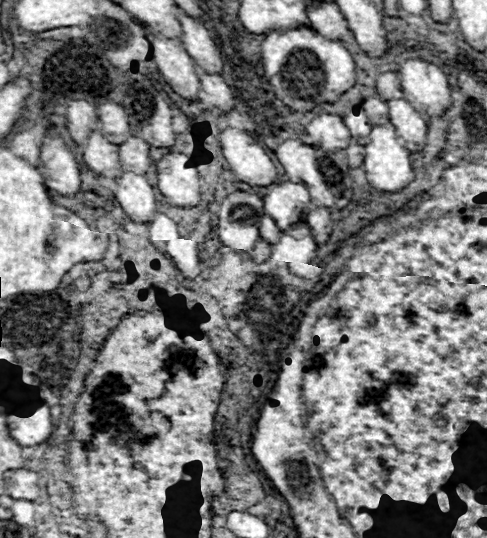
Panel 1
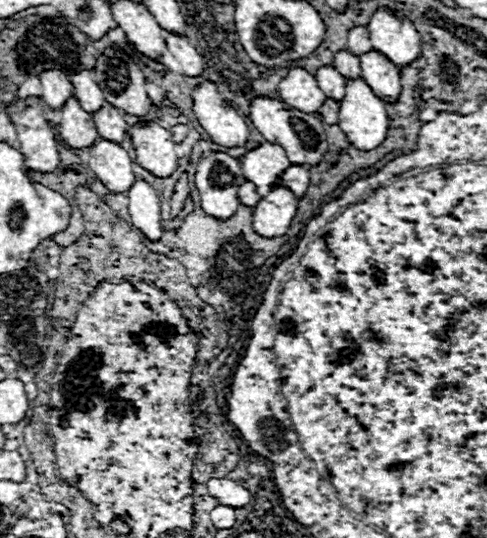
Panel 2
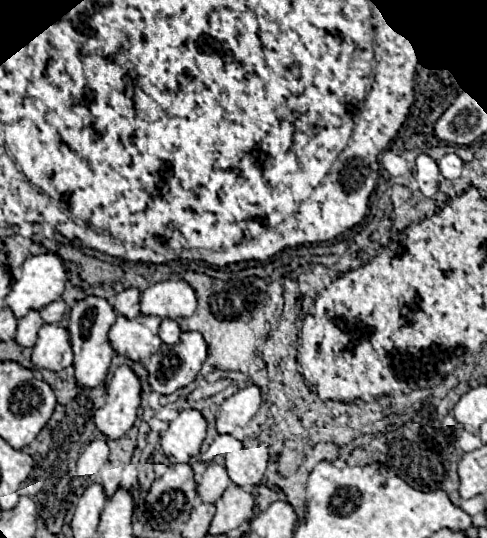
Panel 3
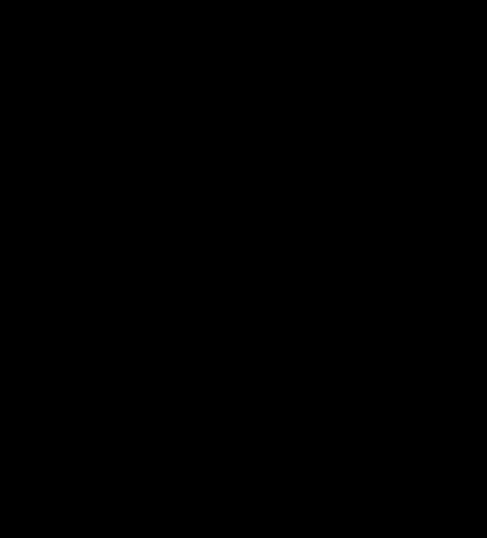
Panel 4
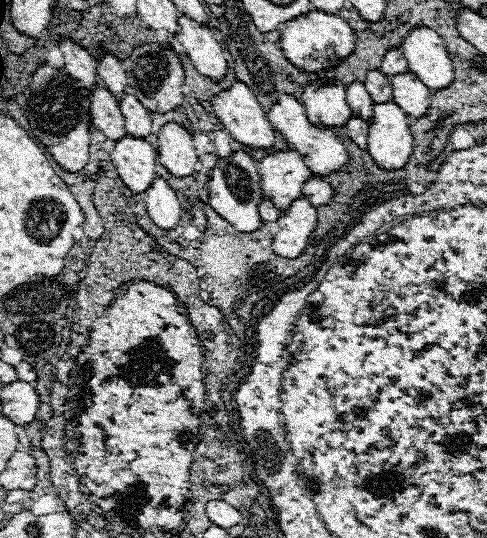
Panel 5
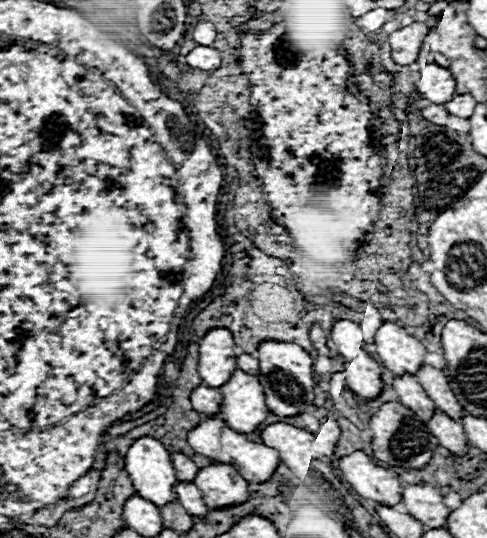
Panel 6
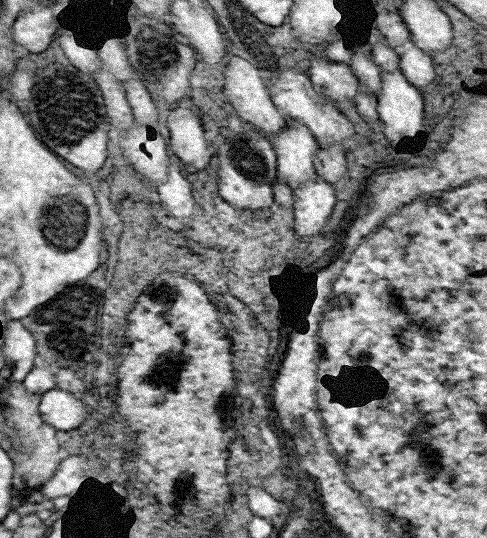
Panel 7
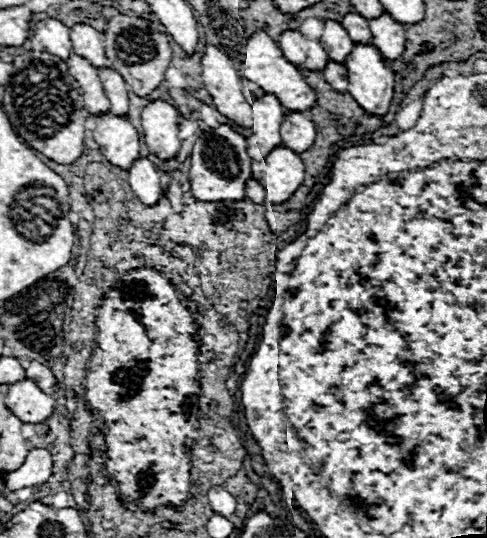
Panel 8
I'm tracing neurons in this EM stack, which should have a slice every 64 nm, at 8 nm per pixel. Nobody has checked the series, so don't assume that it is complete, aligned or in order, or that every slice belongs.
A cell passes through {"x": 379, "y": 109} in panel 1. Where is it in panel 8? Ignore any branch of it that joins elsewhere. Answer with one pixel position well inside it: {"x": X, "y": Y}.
{"x": 359, "y": 27}

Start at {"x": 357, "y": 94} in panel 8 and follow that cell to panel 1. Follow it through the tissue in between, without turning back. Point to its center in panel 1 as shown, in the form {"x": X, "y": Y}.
{"x": 387, "y": 164}

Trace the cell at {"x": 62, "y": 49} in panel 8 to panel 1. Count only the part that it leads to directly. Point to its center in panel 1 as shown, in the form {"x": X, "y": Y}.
{"x": 82, "y": 116}

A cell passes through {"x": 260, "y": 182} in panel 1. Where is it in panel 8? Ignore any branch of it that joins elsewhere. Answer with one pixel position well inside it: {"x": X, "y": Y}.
{"x": 220, "y": 79}

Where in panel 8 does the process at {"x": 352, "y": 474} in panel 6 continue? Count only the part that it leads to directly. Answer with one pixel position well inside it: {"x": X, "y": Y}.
{"x": 182, "y": 26}

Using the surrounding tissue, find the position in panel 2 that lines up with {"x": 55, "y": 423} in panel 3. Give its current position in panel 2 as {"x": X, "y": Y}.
{"x": 236, "y": 43}

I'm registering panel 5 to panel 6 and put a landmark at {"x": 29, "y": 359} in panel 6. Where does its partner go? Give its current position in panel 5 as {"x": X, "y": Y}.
{"x": 474, "y": 272}

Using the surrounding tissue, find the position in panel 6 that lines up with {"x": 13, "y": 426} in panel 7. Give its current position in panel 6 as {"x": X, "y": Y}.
{"x": 475, "y": 60}

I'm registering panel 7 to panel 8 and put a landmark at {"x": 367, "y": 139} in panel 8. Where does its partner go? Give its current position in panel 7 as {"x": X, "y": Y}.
{"x": 397, "y": 160}

